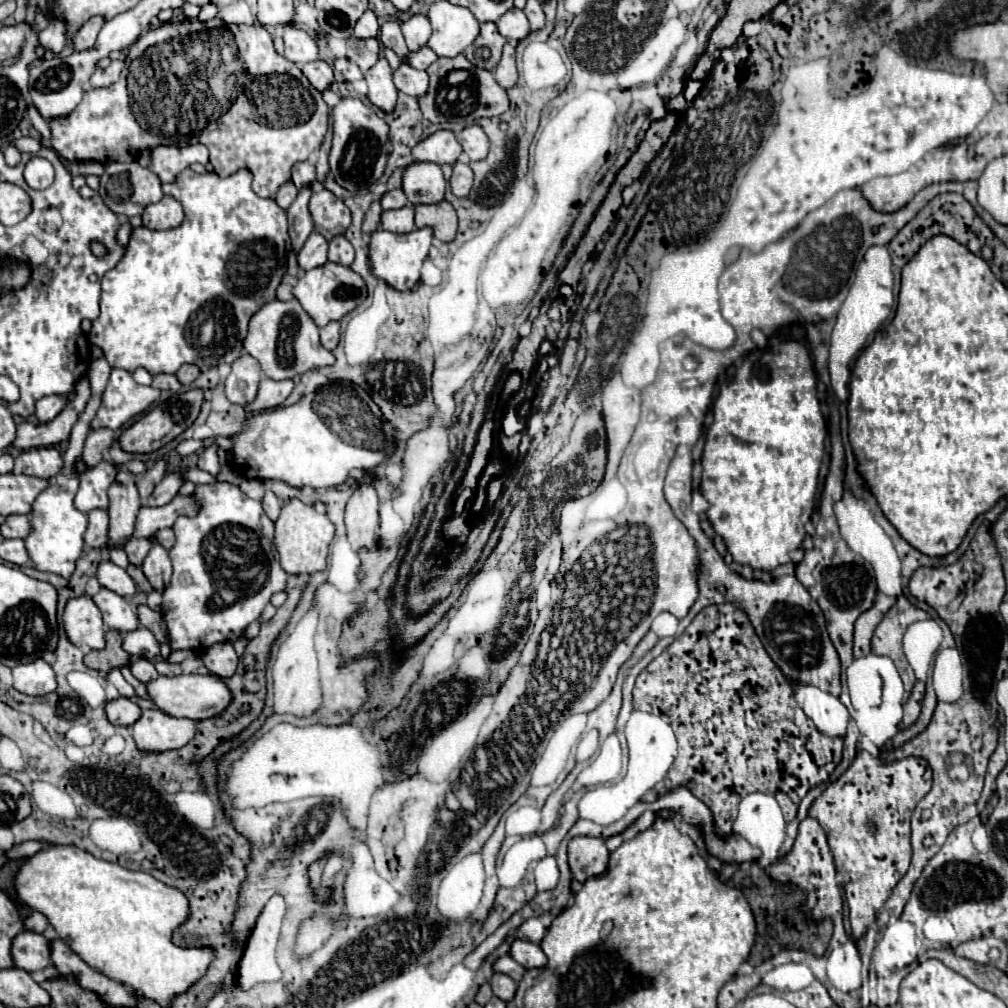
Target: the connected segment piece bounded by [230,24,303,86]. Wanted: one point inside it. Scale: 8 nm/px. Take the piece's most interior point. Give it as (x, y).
(257, 50)

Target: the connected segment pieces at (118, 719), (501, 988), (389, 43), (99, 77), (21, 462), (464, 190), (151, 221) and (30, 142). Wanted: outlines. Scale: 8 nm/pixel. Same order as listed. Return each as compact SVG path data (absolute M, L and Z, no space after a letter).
M118 698L106 704L106 716L114 726L132 726L140 714L142 710L130 698Z
M494 974L490 980L490 986L492 986L494 994L504 1002L510 1002L516 994L516 988L518 988L518 984L508 974Z
M384 22L382 28L380 28L378 40L380 40L386 48L394 50L404 64L410 64L410 62L408 62L410 50L406 48L406 42L404 42L404 36L402 36L402 30L400 30L400 24L398 24L398 22Z
M112 60L110 66L106 70L96 70L90 78L90 86L92 88L100 88L100 86L110 86L118 80L120 72L124 68L124 62L122 60Z
M34 448L34 450L22 452L16 458L14 472L50 480L58 474L62 466L64 466L64 460L56 448Z
M456 162L454 164L454 174L450 178L450 188L456 196L468 196L470 188L472 188L472 182L474 182L474 172L468 164L464 162Z
M164 196L160 202L146 206L142 214L142 222L150 230L176 228L182 224L182 220L184 220L182 204L172 196Z
M20 138L20 140L14 140L12 142L20 152L32 152L32 154L36 154L40 148L42 148L42 144L38 142L38 140L34 140L34 138Z

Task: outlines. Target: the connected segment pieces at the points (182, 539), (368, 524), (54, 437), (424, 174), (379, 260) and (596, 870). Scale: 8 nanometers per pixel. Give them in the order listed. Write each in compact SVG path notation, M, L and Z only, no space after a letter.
M228 482L198 486L194 494L204 498L204 510L200 510L196 518L176 520L176 544L170 550L174 574L168 590L164 590L162 596L162 616L168 626L172 650L188 648L202 652L216 642L236 642L244 628L260 618L272 594L286 588L288 574L280 566L280 556L274 544L274 522L264 514L258 500L248 498L238 486Z
M362 484L346 506L346 528L348 542L358 554L362 548L376 548L378 534L378 496L370 484Z
M84 376L80 382L76 383L76 402L70 402L54 420L46 424L31 424L24 422L18 424L18 434L16 434L16 448L22 450L33 447L54 446L58 442L64 442L70 438L70 430L84 412L86 404L91 396L89 379Z
M414 162L404 170L402 190L408 200L418 204L440 204L446 192L446 180L438 164L432 162Z
M420 228L410 234L394 234L386 230L376 230L370 236L370 266L376 278L384 280L394 290L412 290L420 282L420 270L424 260L428 258L428 250L432 246L432 230Z
M576 836L568 844L568 860L572 876L580 882L586 882L588 878L598 876L608 868L610 850L606 848L604 838Z

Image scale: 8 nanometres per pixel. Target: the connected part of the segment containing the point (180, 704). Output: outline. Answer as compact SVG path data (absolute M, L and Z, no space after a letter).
M180 674L174 678L166 678L166 676L158 676L156 680L152 680L148 684L148 692L152 696L152 702L164 710L170 716L180 716L180 718L192 718L192 720L206 720L212 716L222 714L228 704L232 702L232 692L230 688L212 674L200 676L200 674Z

